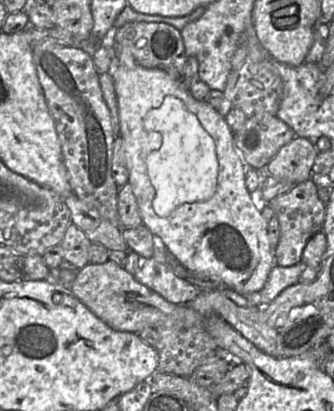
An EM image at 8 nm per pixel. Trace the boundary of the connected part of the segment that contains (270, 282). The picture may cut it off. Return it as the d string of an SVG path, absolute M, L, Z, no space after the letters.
M302 261L296 265L282 267L275 265L263 288L244 297L254 306L264 308L269 305L285 288L299 282L306 264Z

